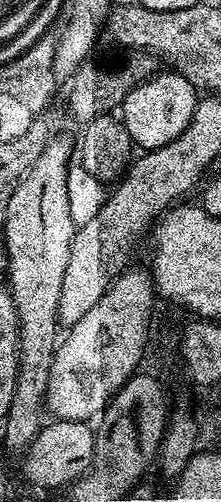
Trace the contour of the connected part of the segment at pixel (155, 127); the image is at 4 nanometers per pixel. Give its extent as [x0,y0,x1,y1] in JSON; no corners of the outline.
[120,71,200,150]

